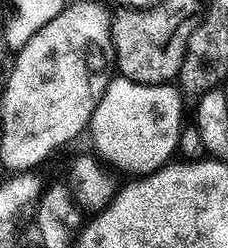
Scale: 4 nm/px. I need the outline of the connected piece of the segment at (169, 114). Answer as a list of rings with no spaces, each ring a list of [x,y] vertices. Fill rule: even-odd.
[[[118,75],[110,78],[89,126],[91,135],[93,131],[94,152],[118,172],[125,171],[133,177],[144,177],[160,170],[172,160],[171,155],[175,155],[180,146],[181,129],[185,125],[182,96],[182,90],[173,83],[139,83]]]

